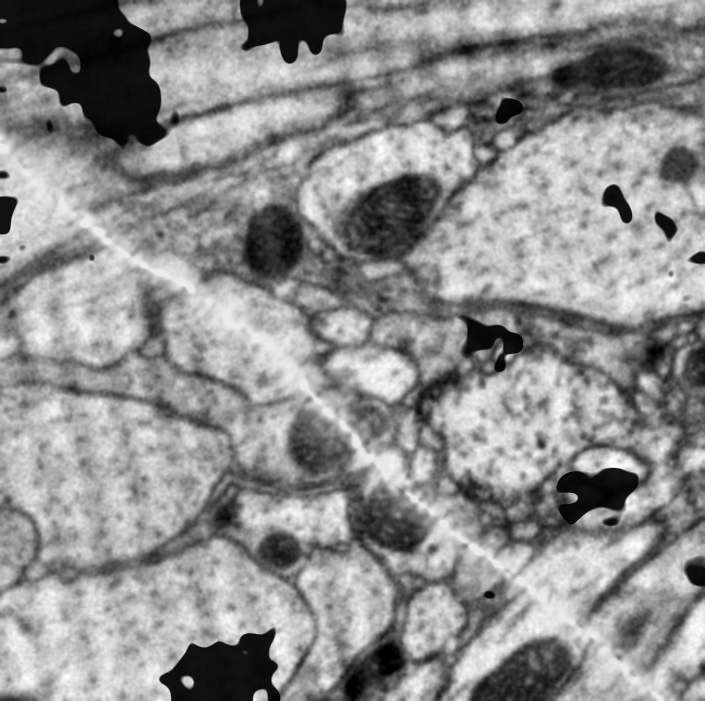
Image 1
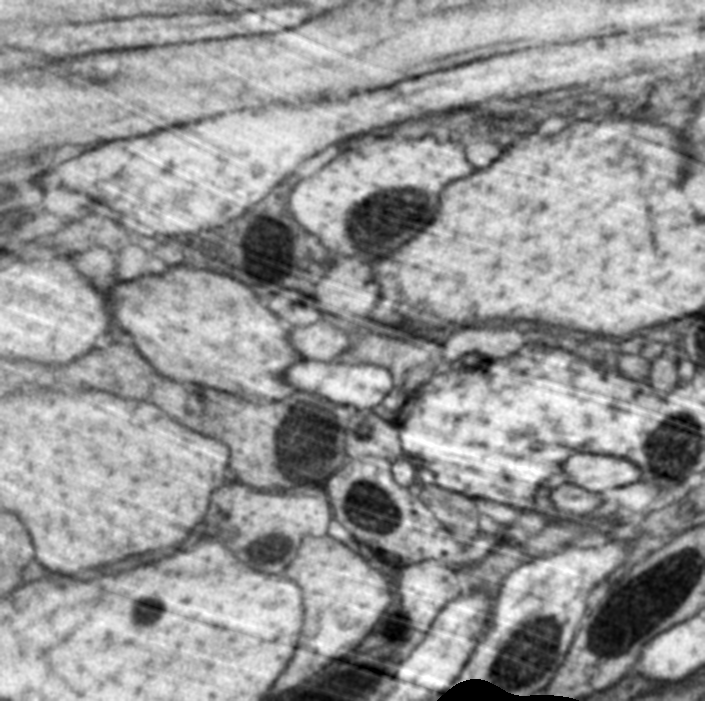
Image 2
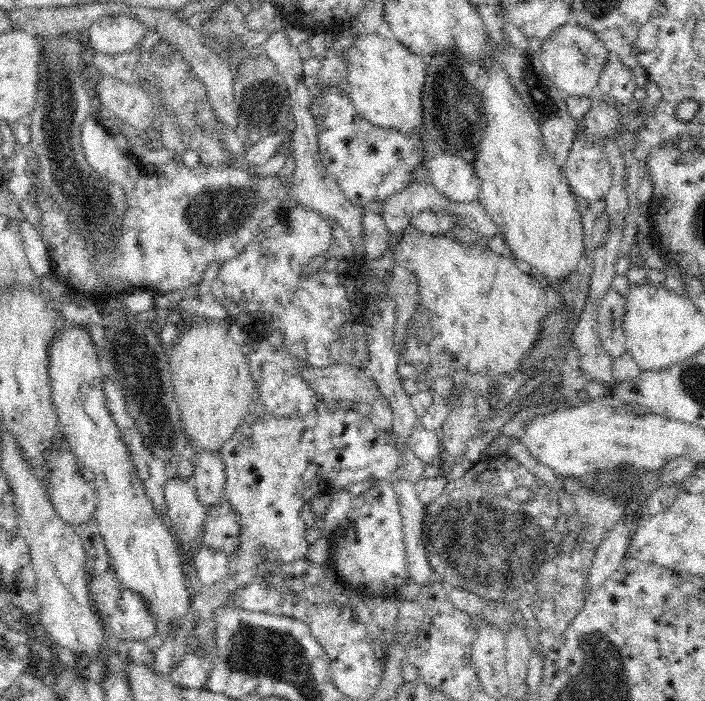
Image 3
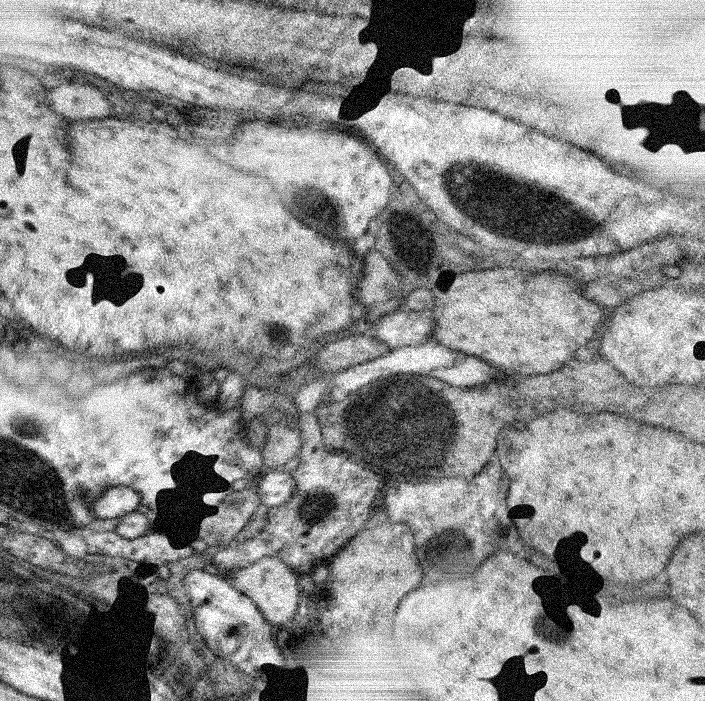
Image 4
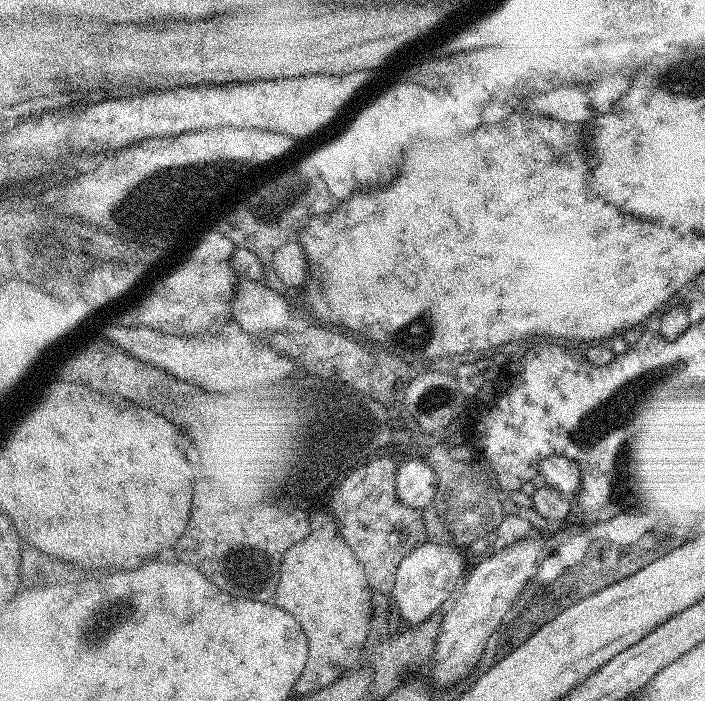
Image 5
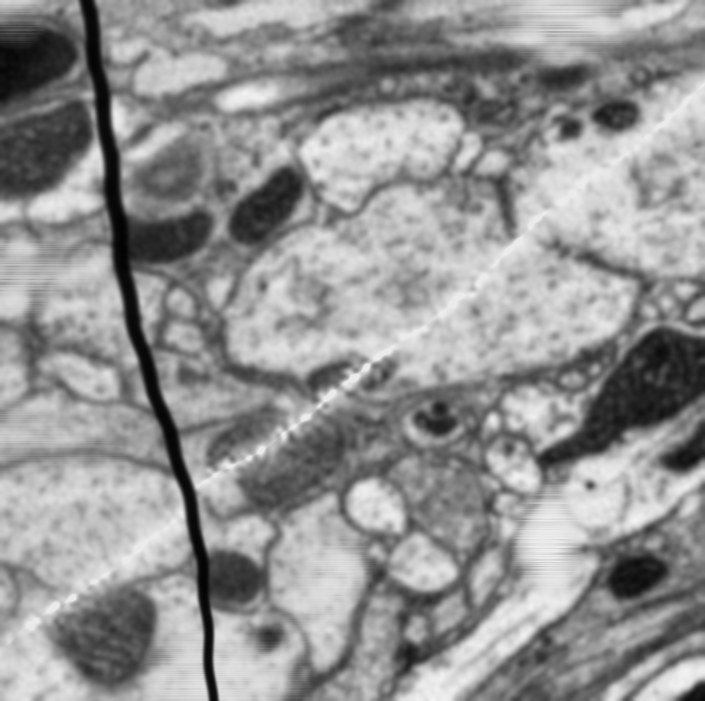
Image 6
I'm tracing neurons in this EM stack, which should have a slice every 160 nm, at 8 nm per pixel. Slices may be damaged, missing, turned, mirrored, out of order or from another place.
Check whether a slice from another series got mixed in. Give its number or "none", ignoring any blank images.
3

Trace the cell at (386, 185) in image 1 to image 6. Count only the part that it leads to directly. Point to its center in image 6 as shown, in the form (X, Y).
(351, 153)

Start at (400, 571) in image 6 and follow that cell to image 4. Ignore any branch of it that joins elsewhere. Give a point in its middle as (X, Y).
(266, 582)

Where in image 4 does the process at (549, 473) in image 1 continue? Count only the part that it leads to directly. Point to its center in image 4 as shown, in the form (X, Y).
(39, 466)

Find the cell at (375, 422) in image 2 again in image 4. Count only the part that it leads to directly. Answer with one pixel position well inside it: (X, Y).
(280, 447)

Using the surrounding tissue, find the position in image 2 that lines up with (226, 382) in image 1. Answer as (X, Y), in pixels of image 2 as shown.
(221, 381)

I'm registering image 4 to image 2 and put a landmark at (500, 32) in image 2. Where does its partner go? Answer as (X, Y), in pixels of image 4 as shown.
(179, 25)

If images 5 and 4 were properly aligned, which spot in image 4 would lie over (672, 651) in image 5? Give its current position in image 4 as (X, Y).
(37, 652)

